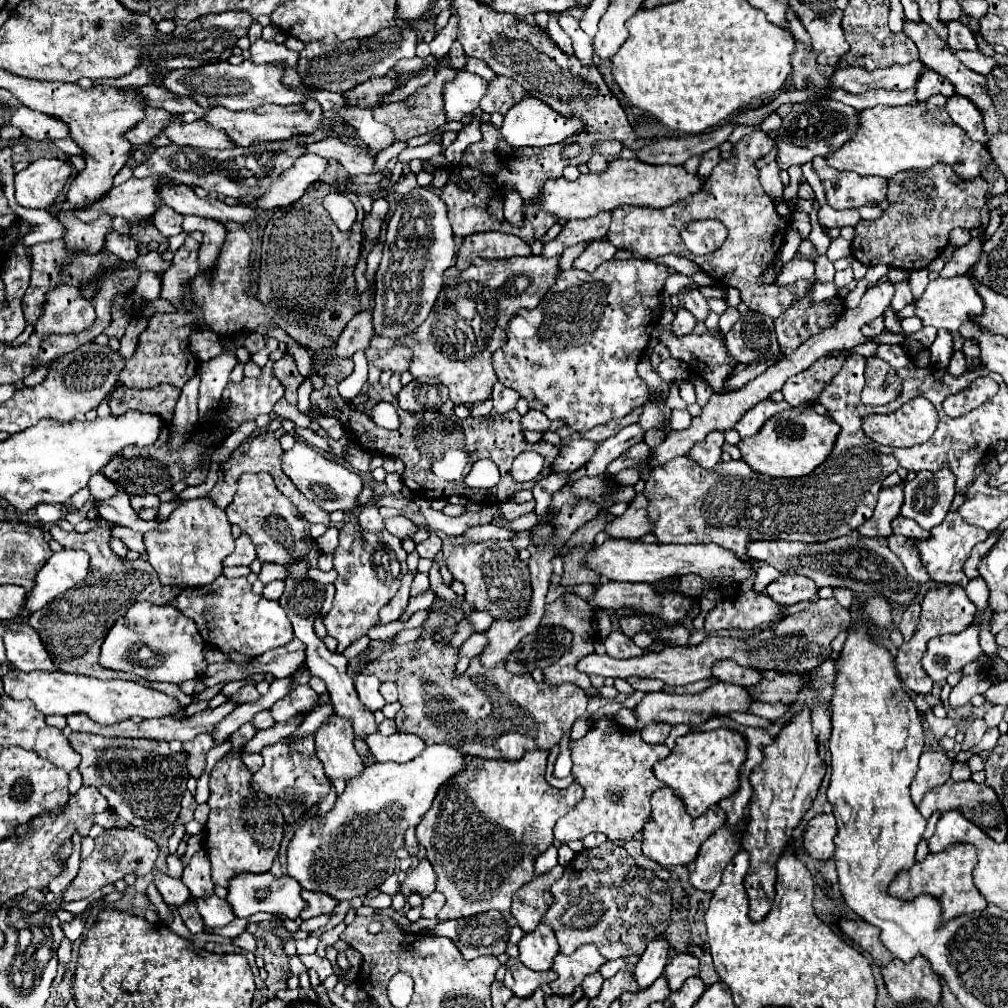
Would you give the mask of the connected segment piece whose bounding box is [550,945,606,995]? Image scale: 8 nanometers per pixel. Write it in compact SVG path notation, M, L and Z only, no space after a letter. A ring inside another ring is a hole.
M582 945L572 955L558 953L552 965L552 969L558 973L558 979L550 983L550 989L556 995L570 995L574 987L578 987L586 975L596 973L602 963L606 963L606 959L594 945Z

